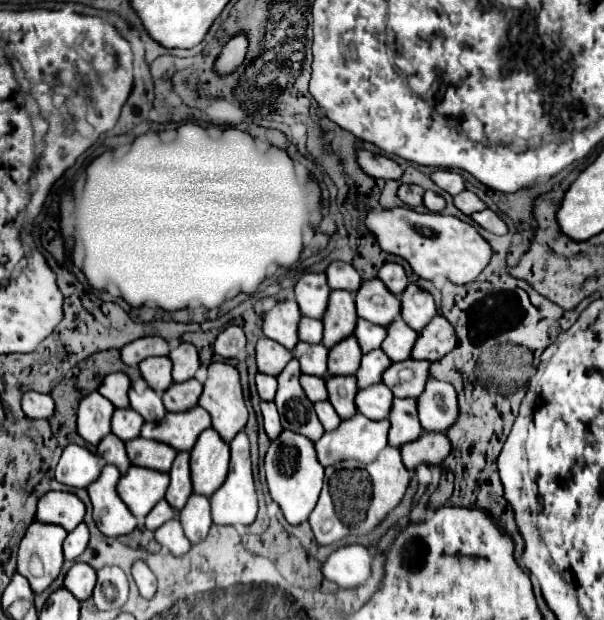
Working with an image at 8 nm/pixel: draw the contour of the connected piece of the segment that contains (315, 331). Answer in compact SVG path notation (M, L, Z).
M302 317L300 323L298 323L298 339L300 341L312 339L312 341L306 341L306 343L320 343L322 341L322 321Z

